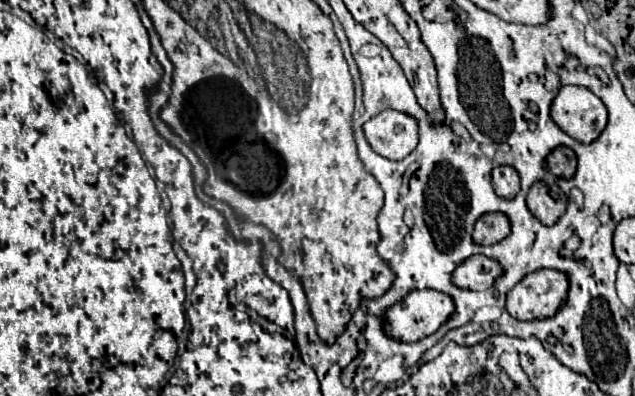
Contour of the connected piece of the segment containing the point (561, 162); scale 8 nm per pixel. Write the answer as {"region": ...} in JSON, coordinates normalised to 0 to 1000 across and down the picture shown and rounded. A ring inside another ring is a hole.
{"region":[[[877,371],[861,391],[858,422],[874,447],[899,452],[906,442],[906,432],[909,432],[909,396],[896,371]]]}

